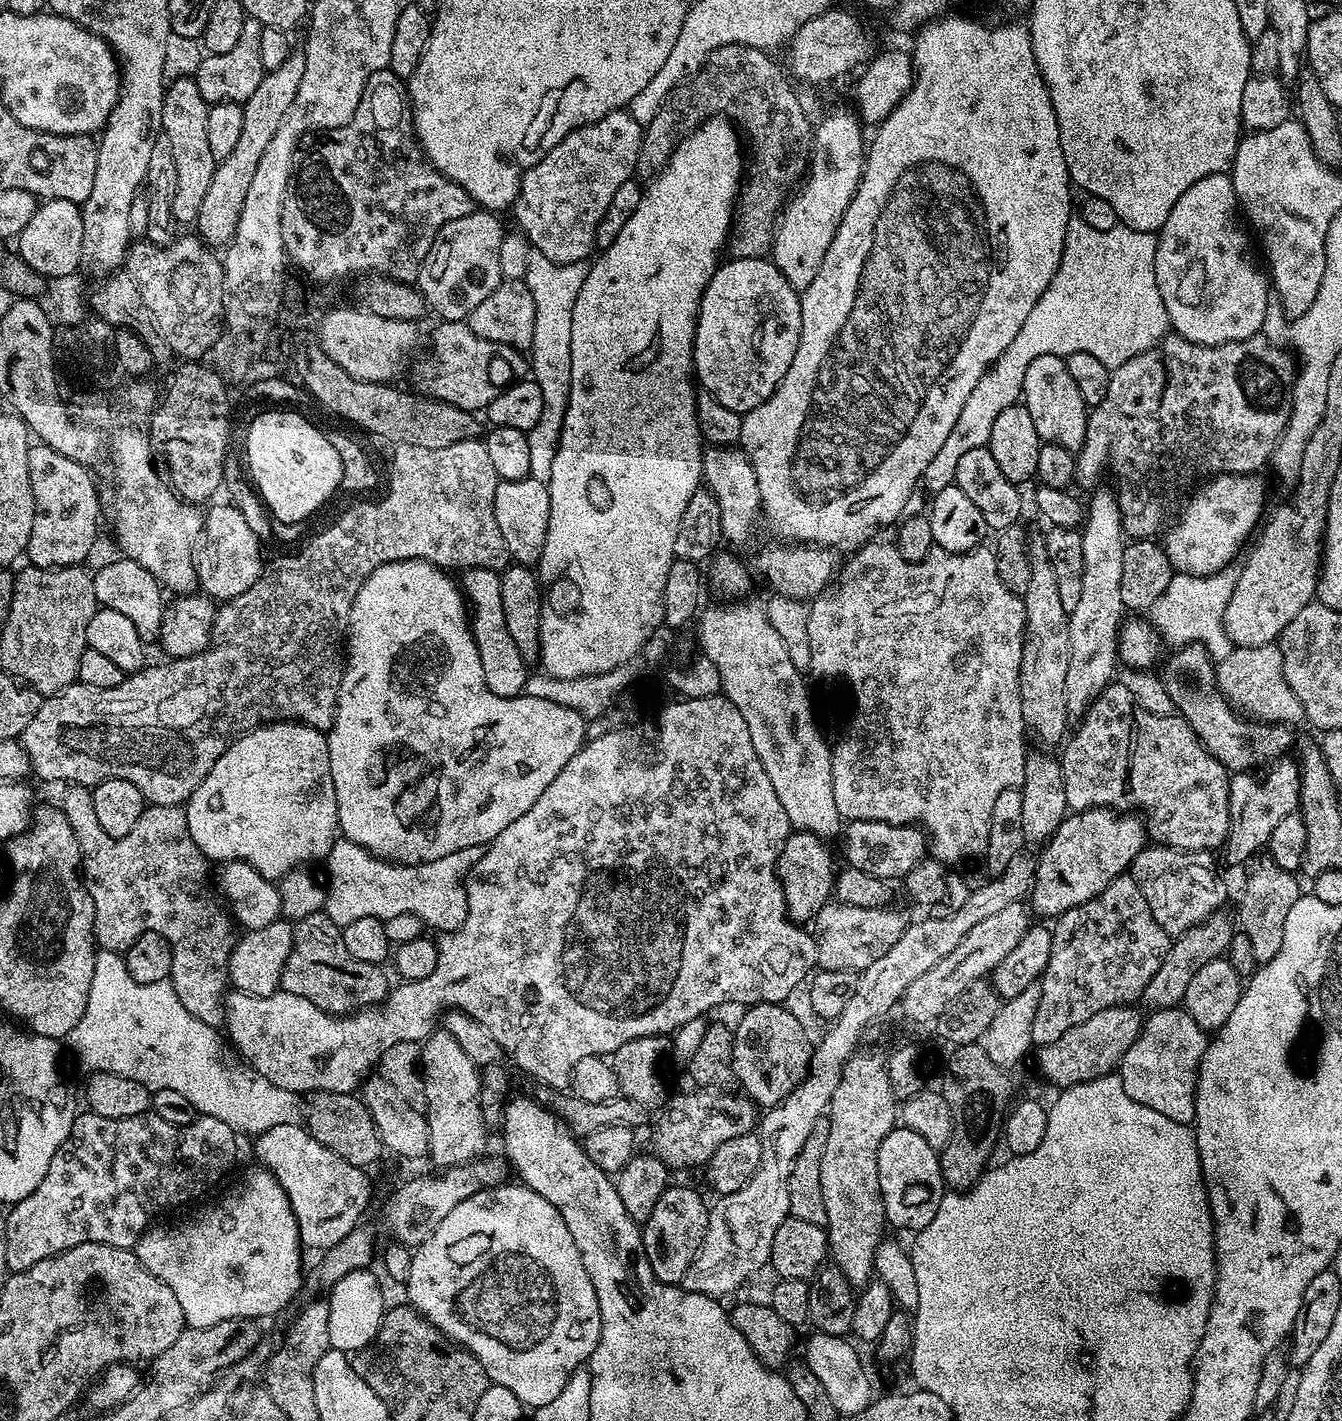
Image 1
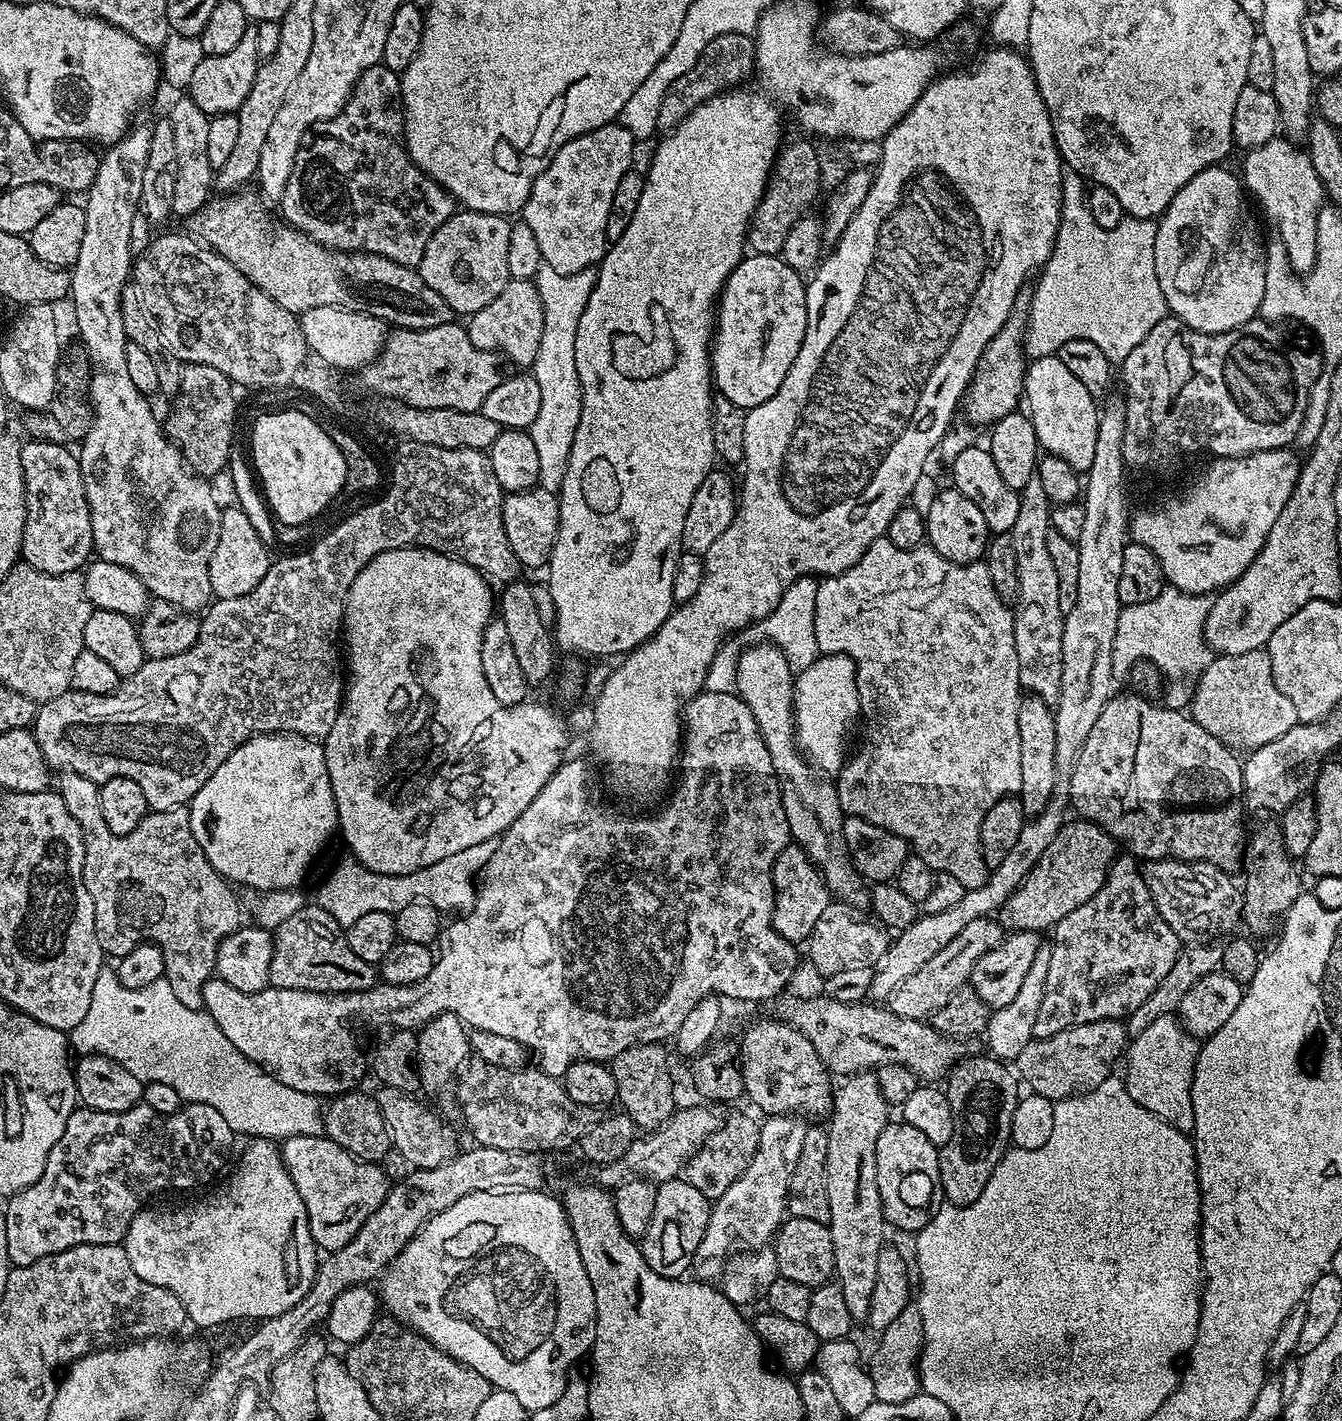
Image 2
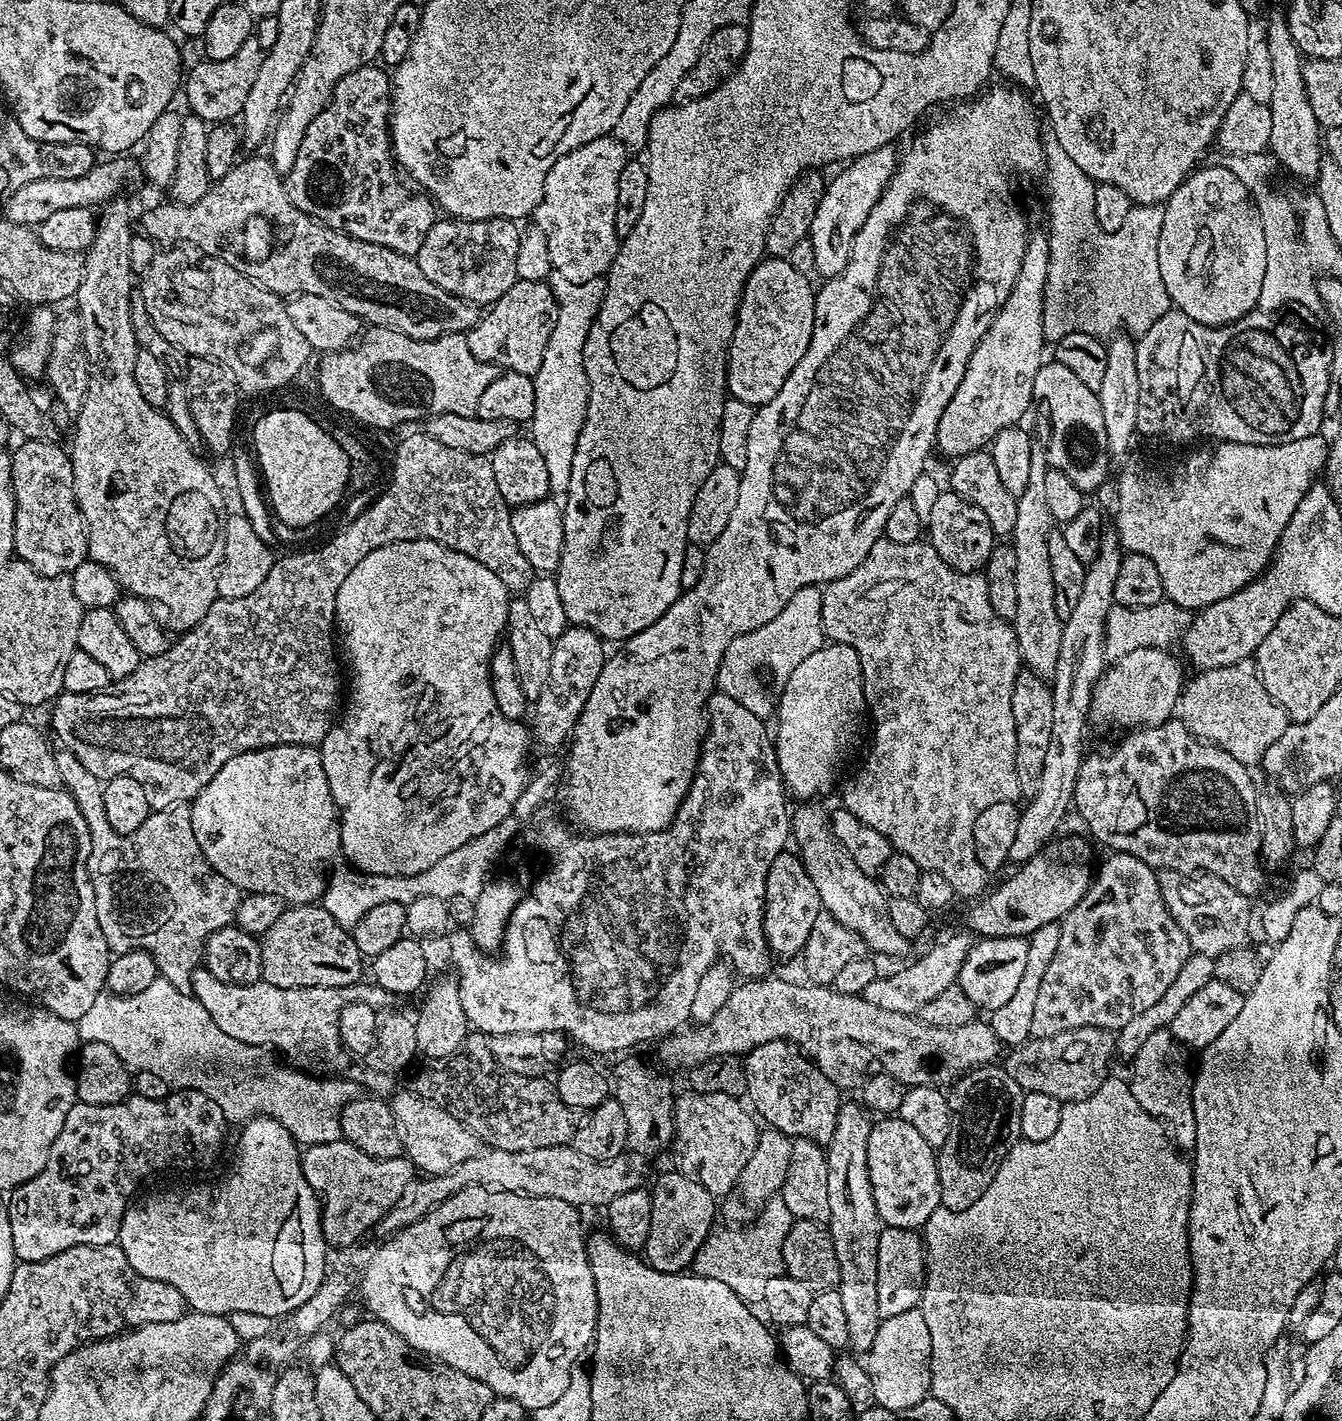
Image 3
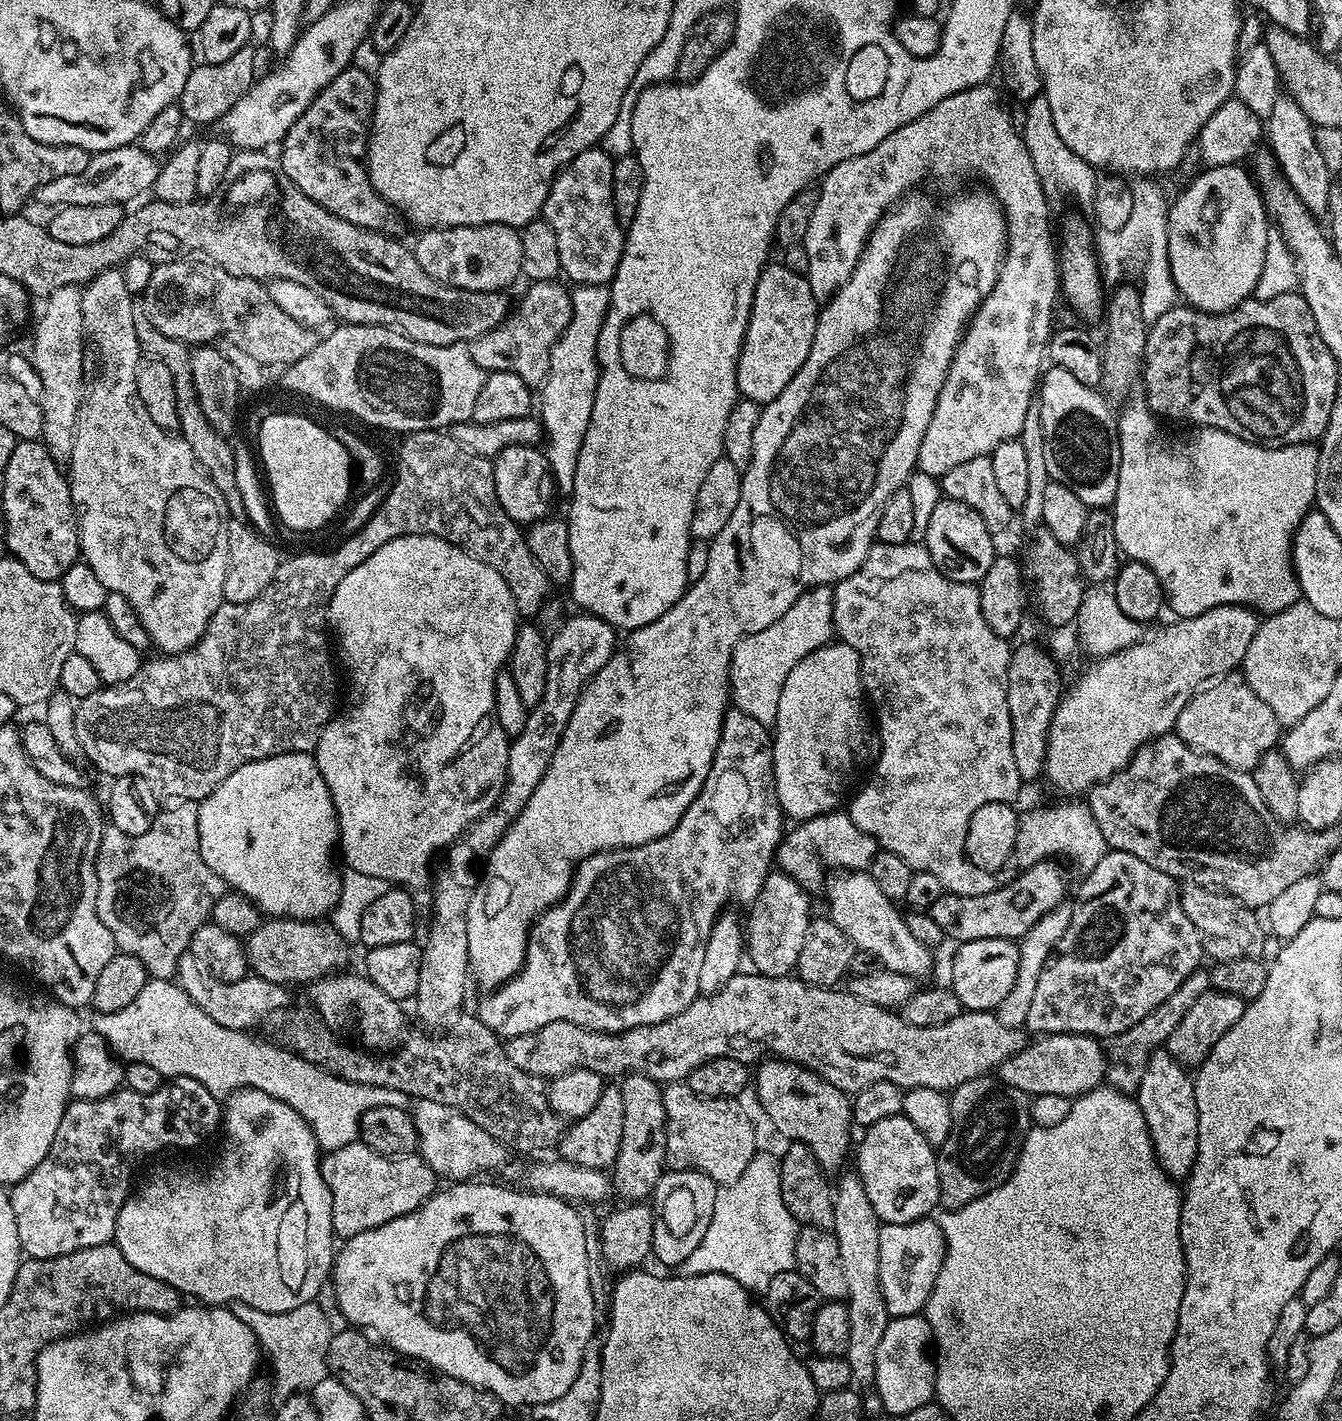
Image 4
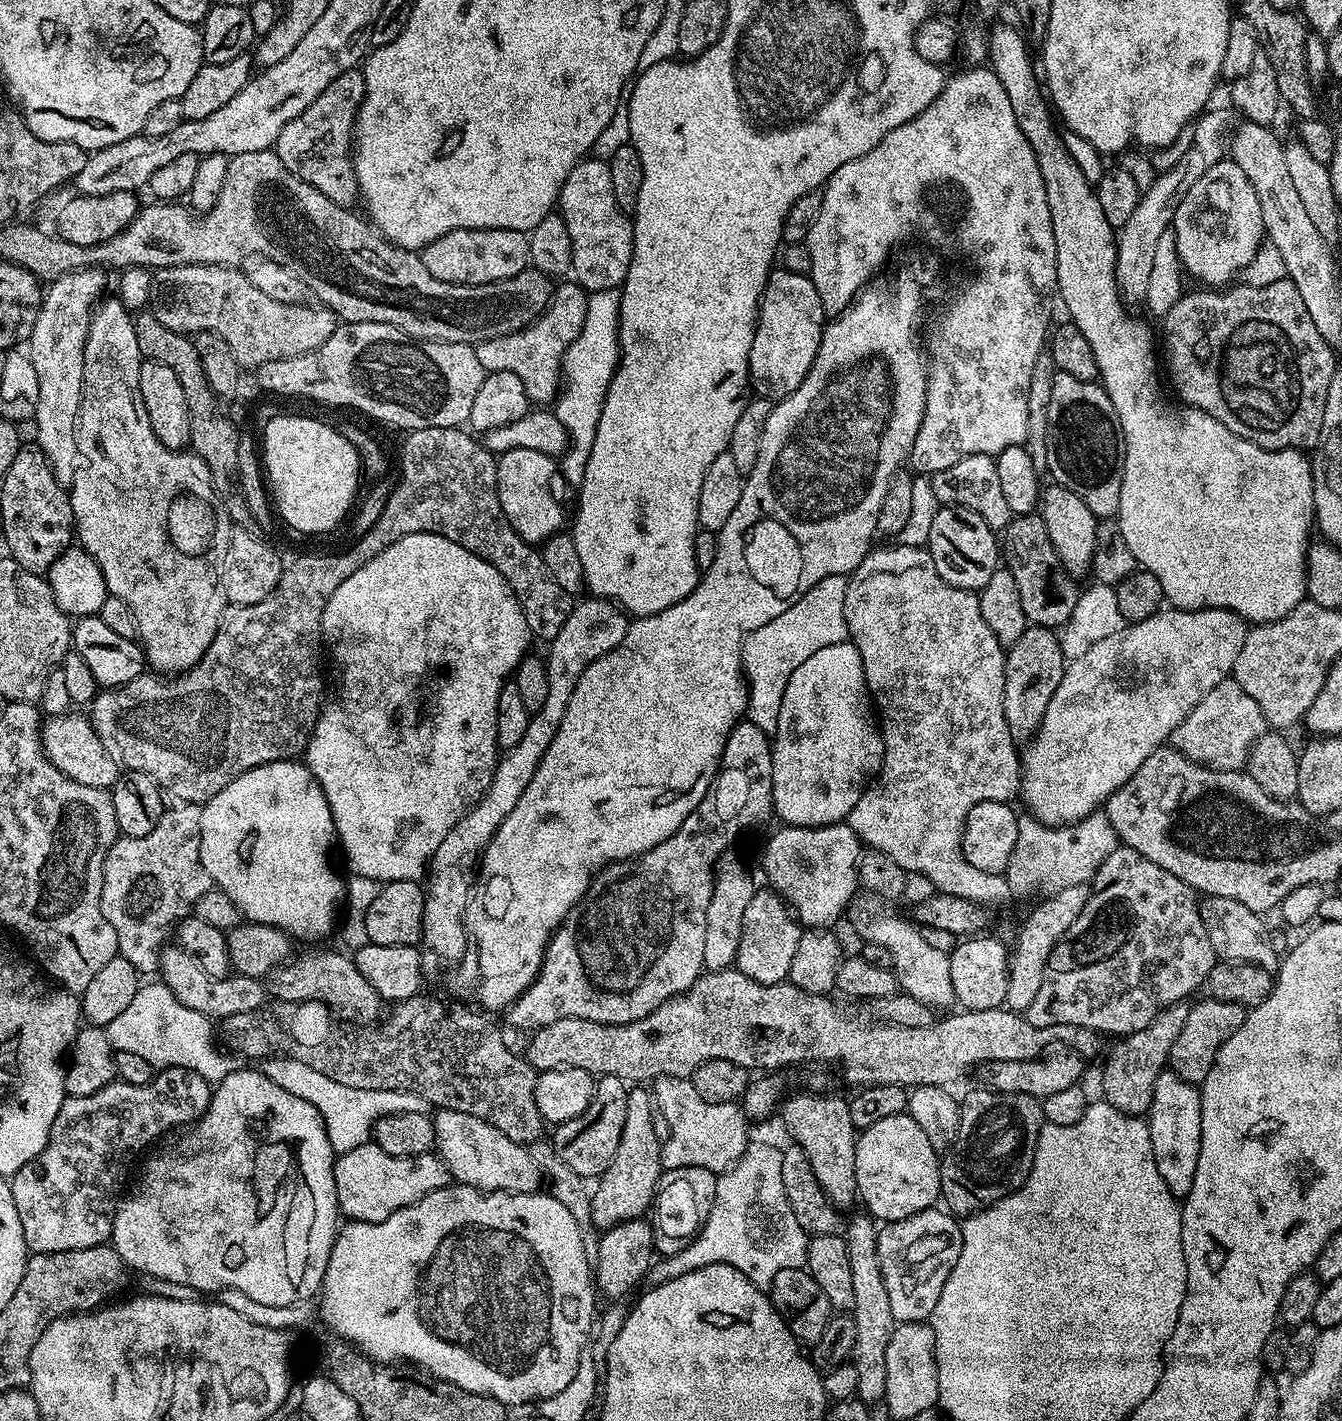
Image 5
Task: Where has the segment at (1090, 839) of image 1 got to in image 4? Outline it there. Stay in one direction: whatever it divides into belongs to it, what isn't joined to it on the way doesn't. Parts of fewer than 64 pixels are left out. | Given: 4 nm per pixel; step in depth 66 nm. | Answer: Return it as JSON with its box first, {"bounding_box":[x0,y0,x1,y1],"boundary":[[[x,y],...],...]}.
{"bounding_box":[930,859,1068,944],"boundary":[[[1055,859],[1043,860],[1030,868],[1017,871],[1015,873],[1016,880],[1010,881],[1009,884],[1001,883],[994,890],[990,890],[990,894],[945,892],[942,898],[938,898],[938,902],[934,902],[930,915],[934,918],[934,922],[938,922],[945,937],[956,944],[974,942],[978,938],[1002,938],[1003,940],[1019,941],[1020,937],[1025,936],[1030,930],[1030,926],[1034,926],[1034,922],[1038,922],[1038,918],[1042,918],[1044,914],[1050,914],[1050,910],[1065,903],[1067,896],[1064,895],[1068,892],[1068,876],[1064,873],[1063,867],[1065,868],[1065,865]]]}

